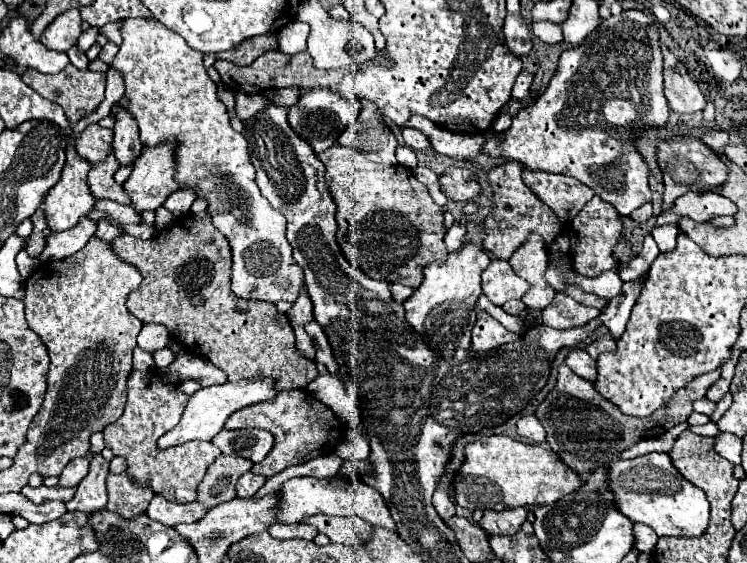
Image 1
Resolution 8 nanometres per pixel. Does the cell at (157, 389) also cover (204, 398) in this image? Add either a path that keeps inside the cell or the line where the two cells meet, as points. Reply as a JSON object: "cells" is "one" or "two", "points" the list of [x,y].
{"cells":"two","points":[[189,397],[180,423],[158,440],[158,446],[168,449],[189,441],[212,441]]}

